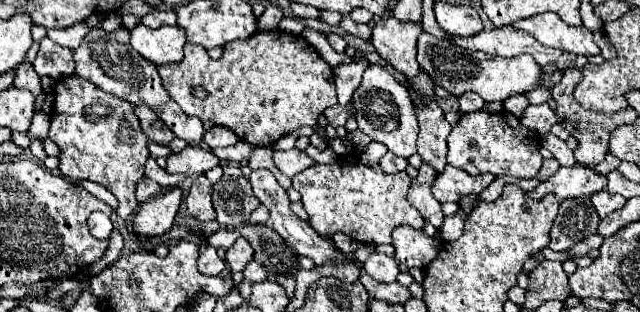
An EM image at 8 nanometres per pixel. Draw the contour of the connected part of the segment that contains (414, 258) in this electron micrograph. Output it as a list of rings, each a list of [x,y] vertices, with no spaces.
[[[399,226],[393,230],[393,248],[395,258],[407,268],[425,270],[435,254],[439,254],[439,242],[429,238],[423,230],[415,230],[411,226]]]

